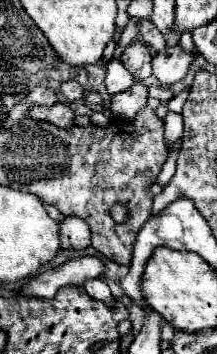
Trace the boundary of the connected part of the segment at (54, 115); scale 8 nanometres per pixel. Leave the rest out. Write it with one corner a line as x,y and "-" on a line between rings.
56,103
52,107
34,105
28,115
32,119
36,119
36,121
48,121
48,123
52,123
56,127
62,127
62,129
70,129
72,127
72,119
74,119
74,111
64,103

